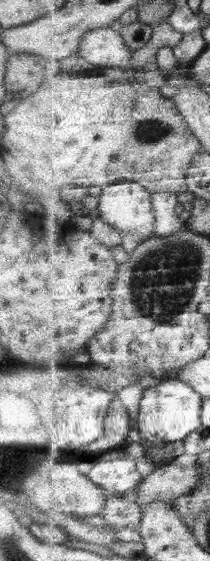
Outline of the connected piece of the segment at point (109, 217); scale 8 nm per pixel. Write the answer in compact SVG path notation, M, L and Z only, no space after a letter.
M121 181L102 188L99 196L99 217L121 234L133 232L141 241L153 237L157 215L151 204L151 193L137 181Z

